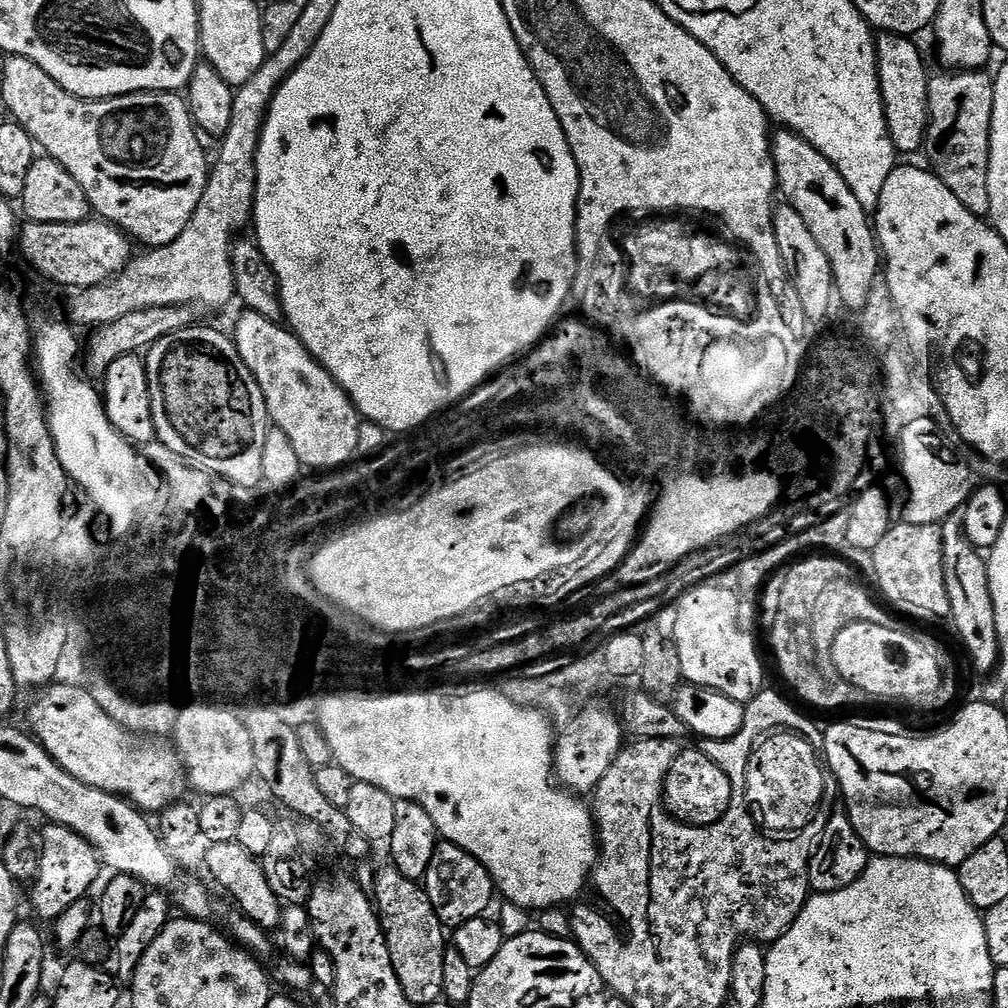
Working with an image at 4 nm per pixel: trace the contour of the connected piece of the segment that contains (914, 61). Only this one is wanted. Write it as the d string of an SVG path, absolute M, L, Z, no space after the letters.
M880 32L876 36L876 65L880 93L888 123L888 133L897 153L920 152L928 133L928 82L930 71L915 39L896 32Z

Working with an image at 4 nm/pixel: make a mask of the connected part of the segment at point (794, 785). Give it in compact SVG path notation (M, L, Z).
M782 730L779 732L771 733L768 737L765 737L756 747L755 751L752 752L750 762L747 764L747 794L745 800L748 804L748 810L752 815L753 820L755 821L757 827L760 827L763 831L766 831L770 834L796 834L806 825L810 824L813 821L814 812L817 810L823 796L824 788L826 786L826 772L823 768L817 747L815 748L811 745L812 742L799 733L791 732L788 730Z

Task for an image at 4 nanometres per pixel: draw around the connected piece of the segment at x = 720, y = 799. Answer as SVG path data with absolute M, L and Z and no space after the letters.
M683 747L667 771L663 784L665 811L681 824L708 828L717 824L732 808L733 784L713 755Z

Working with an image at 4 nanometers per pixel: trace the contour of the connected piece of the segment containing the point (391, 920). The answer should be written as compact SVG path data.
M391 862L385 863L385 868L376 872L374 904L384 928L390 962L394 966L394 974L398 974L402 994L410 998L413 1006L432 1004L436 999L439 1001L444 995L442 958L446 949L446 929L438 914L434 914L434 906L430 906L430 898L423 887L417 881L406 878L406 874L398 871Z

